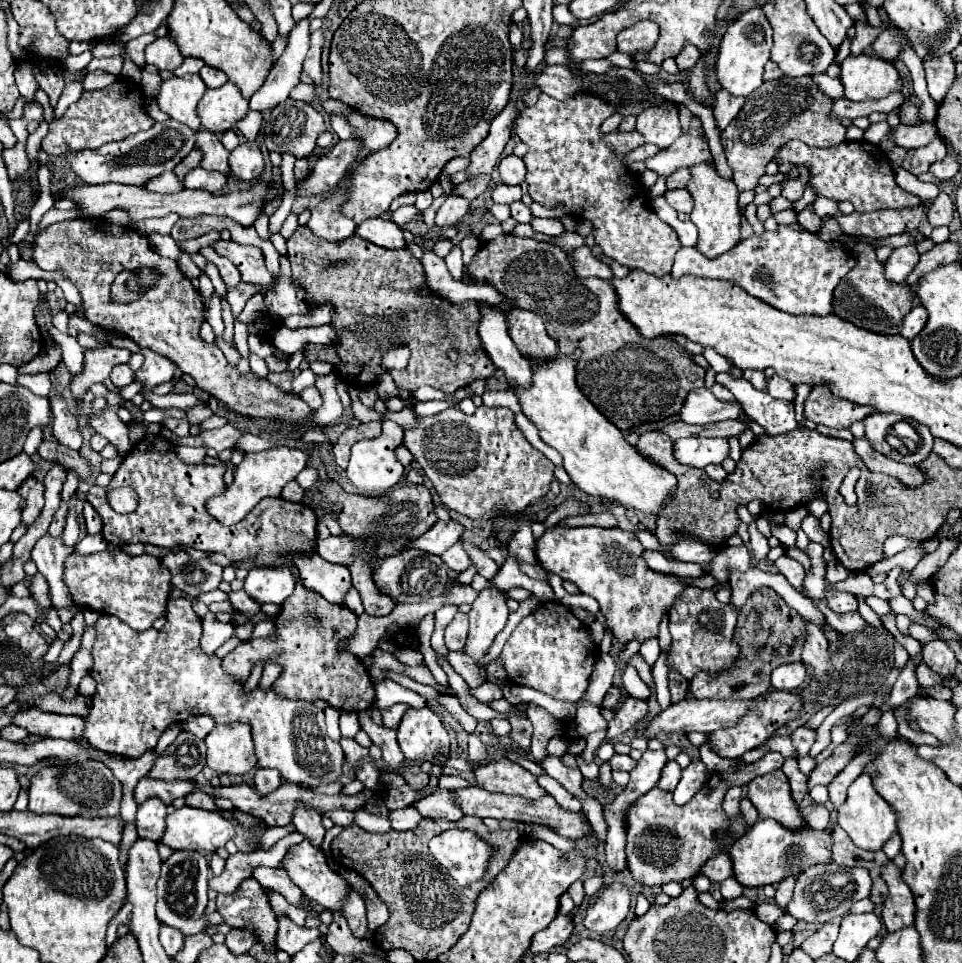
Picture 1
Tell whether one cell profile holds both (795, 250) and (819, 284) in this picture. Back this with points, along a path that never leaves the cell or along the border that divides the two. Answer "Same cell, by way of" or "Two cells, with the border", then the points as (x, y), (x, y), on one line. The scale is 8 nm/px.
Same cell, by way of (807, 256), (814, 256)

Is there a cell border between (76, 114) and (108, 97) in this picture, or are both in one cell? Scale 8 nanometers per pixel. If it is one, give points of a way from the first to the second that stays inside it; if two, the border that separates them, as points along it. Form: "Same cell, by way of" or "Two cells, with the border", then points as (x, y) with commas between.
Same cell, by way of (93, 109)

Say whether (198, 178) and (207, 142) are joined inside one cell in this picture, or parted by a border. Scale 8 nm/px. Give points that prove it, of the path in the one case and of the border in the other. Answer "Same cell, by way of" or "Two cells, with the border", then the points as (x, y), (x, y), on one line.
Two cells, with the border (200, 165), (202, 168), (205, 168), (206, 170), (218, 171), (228, 175)

